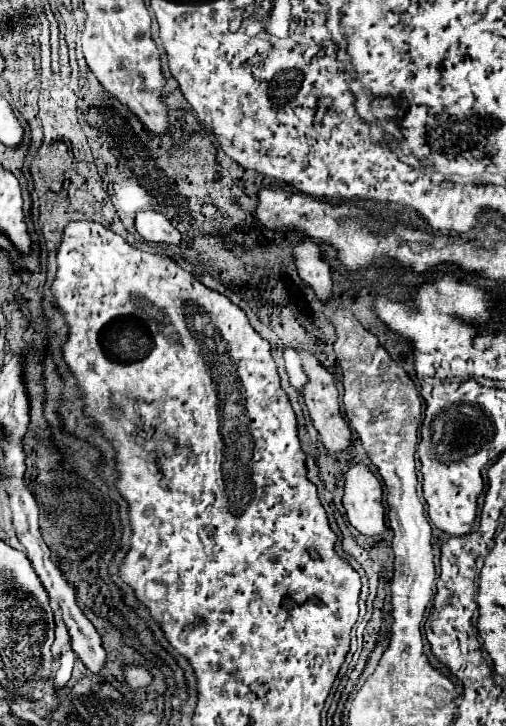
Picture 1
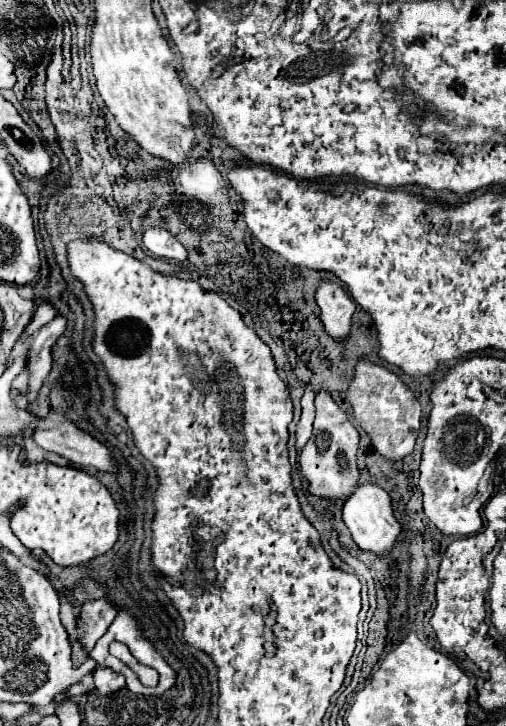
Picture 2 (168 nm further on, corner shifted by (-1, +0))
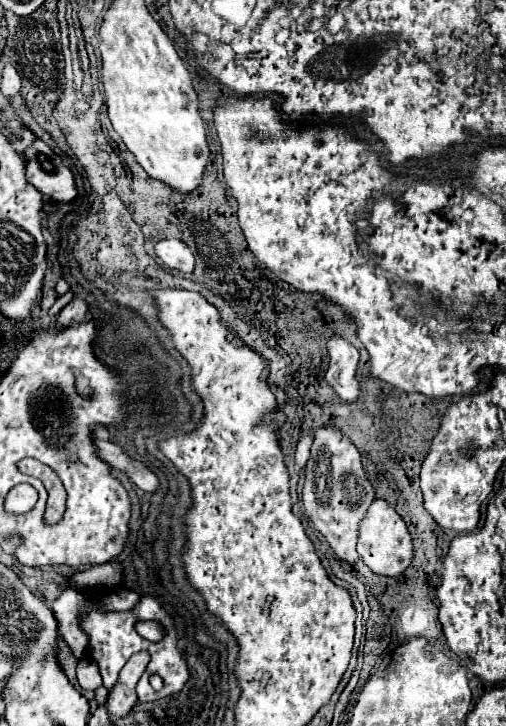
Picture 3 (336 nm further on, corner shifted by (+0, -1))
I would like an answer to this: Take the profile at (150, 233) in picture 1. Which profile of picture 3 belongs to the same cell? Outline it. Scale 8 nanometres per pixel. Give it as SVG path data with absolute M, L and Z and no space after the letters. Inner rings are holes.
M161 240L155 244L155 254L163 260L171 270L179 270L183 274L191 274L195 270L195 256L187 244L181 240Z

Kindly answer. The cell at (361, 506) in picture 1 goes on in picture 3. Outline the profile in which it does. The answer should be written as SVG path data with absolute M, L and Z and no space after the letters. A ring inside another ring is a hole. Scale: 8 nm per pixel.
M375 500L369 510L365 520L361 522L359 530L359 542L357 542L357 552L361 560L369 566L379 576L399 576L411 566L413 560L413 540L407 530L407 524L403 518L385 502L385 500Z

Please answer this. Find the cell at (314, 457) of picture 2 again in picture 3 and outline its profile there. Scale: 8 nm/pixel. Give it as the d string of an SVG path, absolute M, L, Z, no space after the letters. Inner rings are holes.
M321 426L315 430L311 458L305 468L305 486L301 500L305 516L325 536L337 558L355 564L355 560L359 558L355 550L359 524L361 518L365 518L365 510L375 500L375 490L363 472L359 450L341 430L333 426Z

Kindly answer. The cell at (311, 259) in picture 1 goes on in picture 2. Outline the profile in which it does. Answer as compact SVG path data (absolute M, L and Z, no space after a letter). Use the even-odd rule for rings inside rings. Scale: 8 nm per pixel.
M322 279L316 289L316 303L322 311L320 319L322 319L328 335L346 339L350 333L352 313L356 311L356 305L346 295L346 291L338 283L334 283L330 279Z

